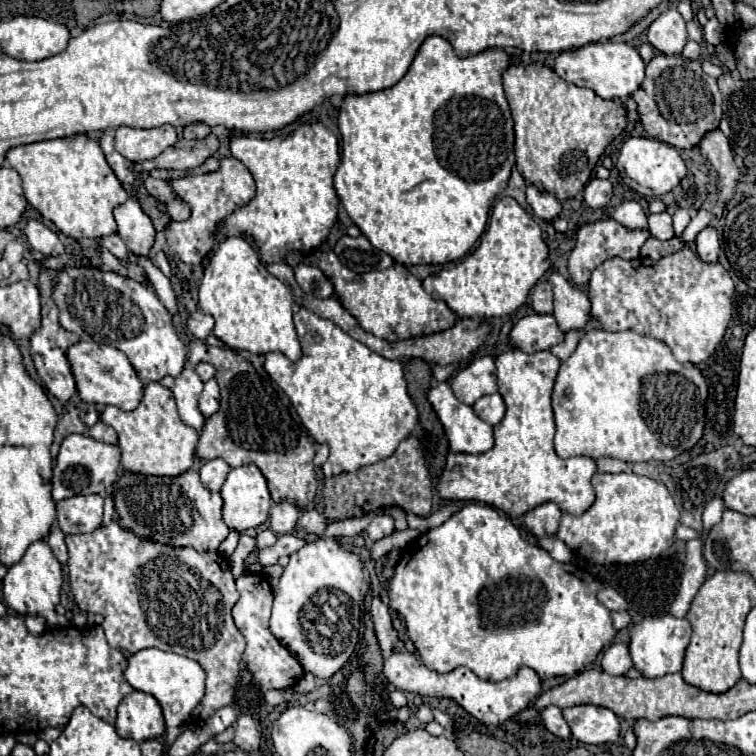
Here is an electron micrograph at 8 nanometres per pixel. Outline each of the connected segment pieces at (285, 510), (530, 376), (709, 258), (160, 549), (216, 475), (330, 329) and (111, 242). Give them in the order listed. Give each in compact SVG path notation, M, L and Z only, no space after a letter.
M283 500L279 504L273 504L271 506L271 516L269 516L269 528L277 534L291 534L295 530L299 522L299 508L289 502L289 500Z
M509 350L495 360L495 366L497 366L499 394L503 396L507 406L505 418L495 426L495 446L489 452L483 452L479 456L449 454L447 456L449 468L445 468L437 484L441 498L485 502L493 508L503 510L511 518L517 518L543 502L555 502L561 508L561 512L567 512L567 514L575 514L575 516L583 514L595 502L595 488L591 484L591 478L597 472L597 464L589 456L575 456L575 458L563 460L557 456L553 448L555 422L553 422L553 408L551 408L551 392L553 392L553 384L555 384L561 360L553 356L549 350L543 350L537 354Z
M711 226L701 230L701 234L695 240L695 248L697 248L697 254L699 254L699 258L703 262L717 262L717 256L719 256L719 236L717 236L717 230L711 228Z
M117 516L107 526L101 526L95 532L69 534L65 536L65 542L69 550L67 570L73 598L83 612L95 612L105 616L103 630L109 646L129 652L159 648L197 660L207 674L205 698L193 710L193 720L197 722L209 718L211 714L215 714L219 708L227 706L233 700L239 662L245 650L245 638L241 636L231 618L231 608L239 600L239 592L235 588L235 578L231 574L227 558L223 558L217 552L197 552L195 548L173 548L149 538L141 538L133 530L121 526Z
M221 458L203 462L203 464L201 464L201 470L199 470L203 486L209 488L209 490L217 490L217 492L219 492L221 486L223 486L223 482L227 480L229 470L231 470L231 466L229 466L225 460L221 460Z
M301 308L293 320L303 356L291 362L279 352L269 352L265 370L289 396L307 432L319 444L329 444L331 456L323 464L325 476L353 472L391 456L417 424L417 408L407 394L403 364L375 354L335 322L311 310Z
M109 234L109 236L101 238L101 244L103 244L111 254L115 254L119 260L127 260L127 248L125 248L125 244L123 244L123 240L121 240L119 234Z

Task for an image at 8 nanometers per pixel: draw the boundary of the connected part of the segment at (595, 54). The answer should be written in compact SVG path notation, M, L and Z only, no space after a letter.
M611 40L587 44L575 52L563 52L555 60L553 68L565 82L591 88L597 96L605 100L615 100L635 94L645 78L645 62L639 56L639 52L625 42L611 42Z

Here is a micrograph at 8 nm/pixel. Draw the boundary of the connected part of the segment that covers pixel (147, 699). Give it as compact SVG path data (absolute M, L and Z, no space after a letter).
M131 692L117 708L117 734L137 742L161 738L165 734L165 720L159 702L145 692Z

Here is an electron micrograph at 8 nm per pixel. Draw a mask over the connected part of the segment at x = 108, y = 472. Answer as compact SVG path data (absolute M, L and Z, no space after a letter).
M71 434L61 442L61 450L57 456L57 466L53 468L53 500L65 500L79 494L105 494L113 488L113 482L117 482L119 474L119 460L121 450L113 444L103 444L93 440L87 434Z

